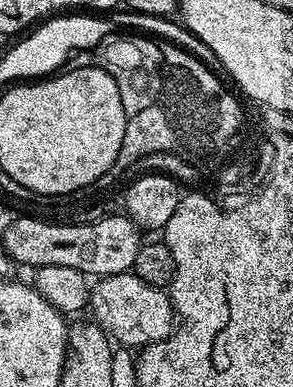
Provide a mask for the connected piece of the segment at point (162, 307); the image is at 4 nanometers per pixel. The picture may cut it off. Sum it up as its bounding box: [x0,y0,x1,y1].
[88,272,176,348]

